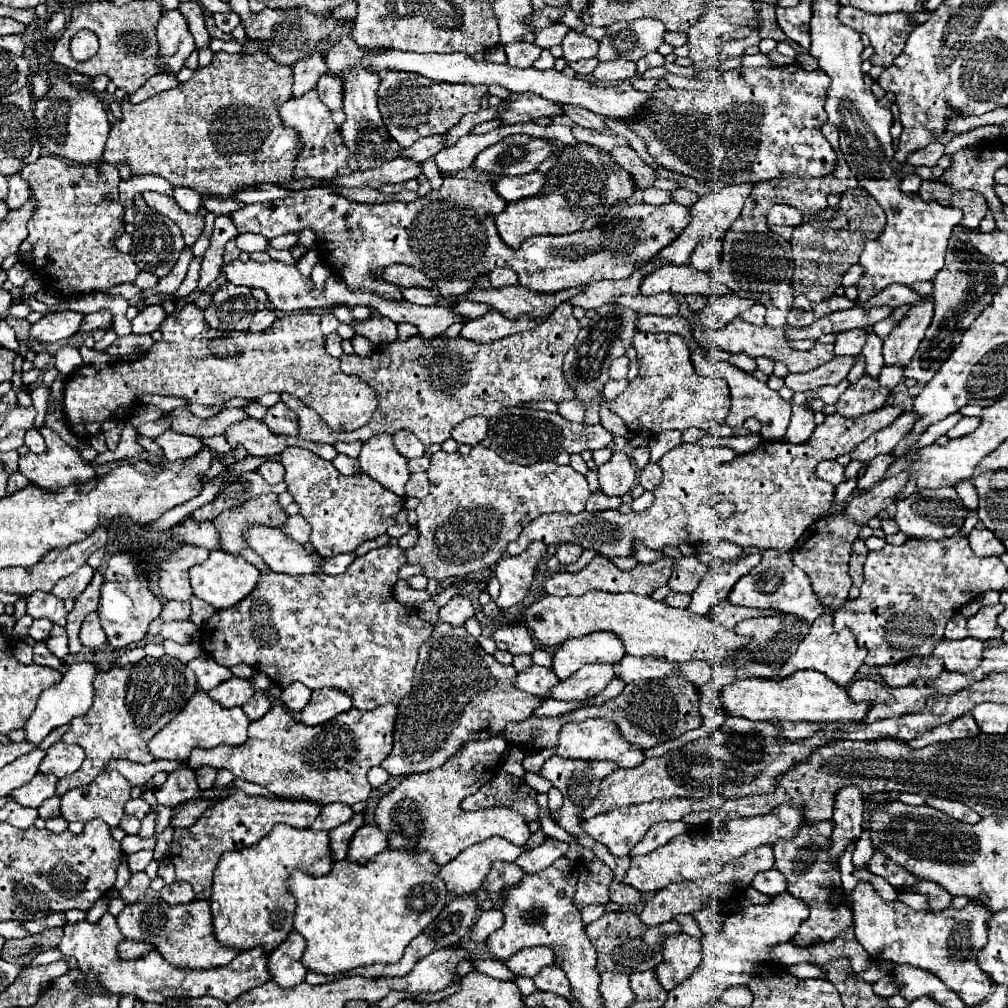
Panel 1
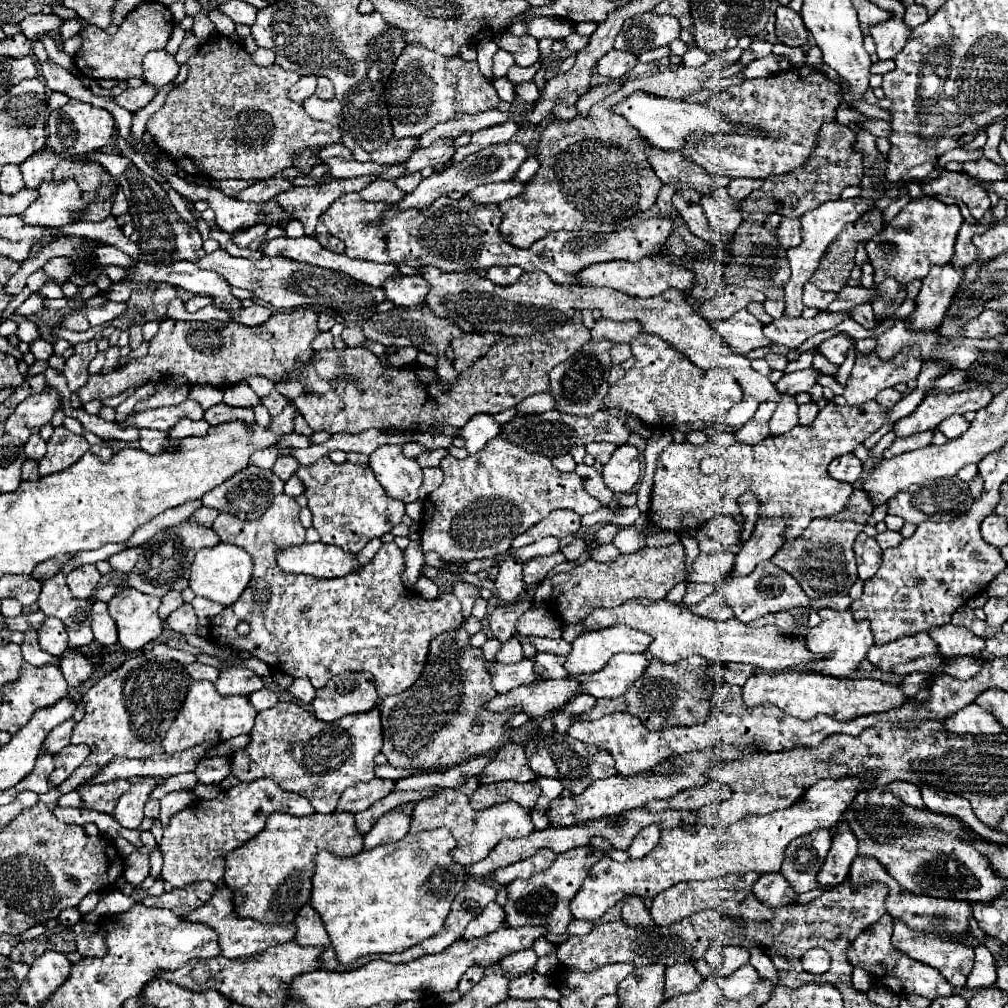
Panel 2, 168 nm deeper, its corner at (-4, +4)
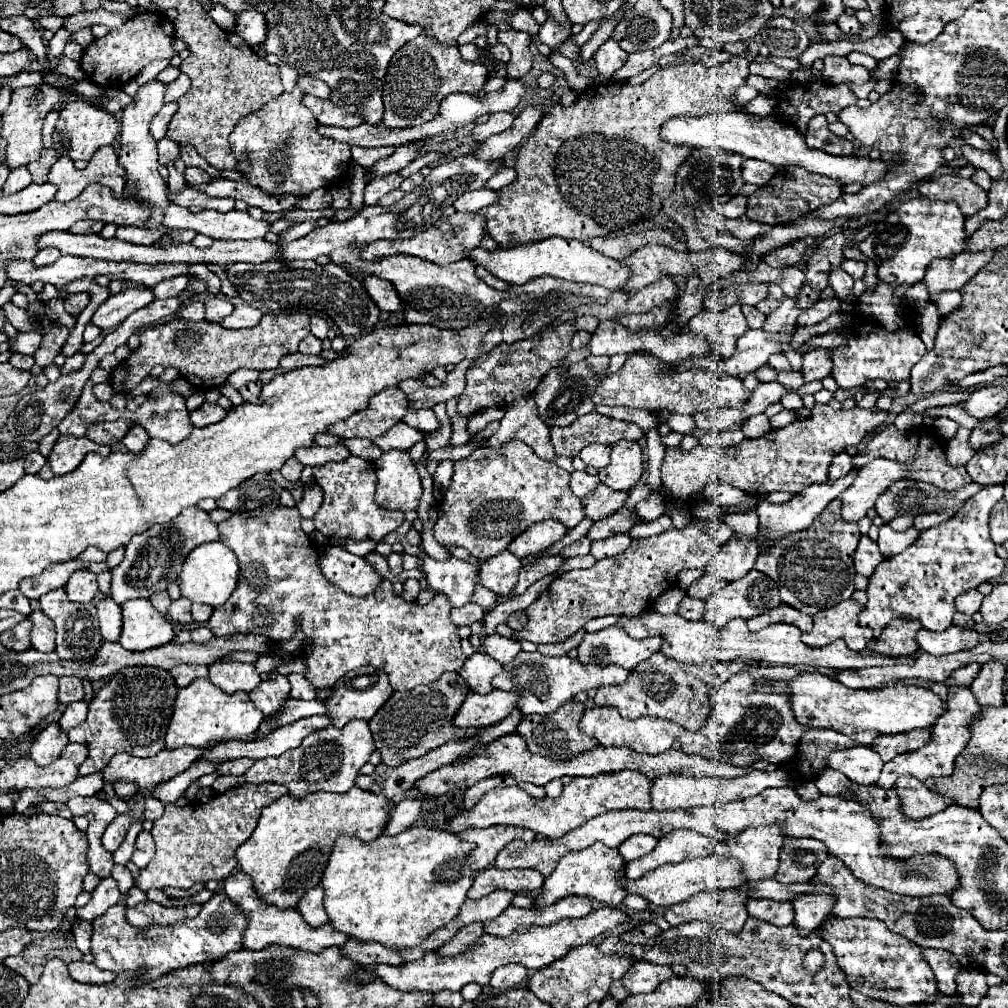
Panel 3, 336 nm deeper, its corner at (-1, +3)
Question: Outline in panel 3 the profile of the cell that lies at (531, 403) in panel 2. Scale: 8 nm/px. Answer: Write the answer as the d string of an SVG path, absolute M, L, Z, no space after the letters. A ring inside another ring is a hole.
M523 396L505 408L505 416L501 420L501 426L491 436L487 446L493 450L499 450L509 440L525 442L543 460L555 458L549 428L539 420L539 416L535 412L535 402L531 396Z

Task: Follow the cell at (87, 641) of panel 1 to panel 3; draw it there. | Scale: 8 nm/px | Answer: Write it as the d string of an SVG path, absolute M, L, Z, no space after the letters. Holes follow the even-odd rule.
M101 598L97 602L97 616L101 626L101 636L107 642L119 642L121 628L123 628L123 616L121 606L113 602L113 598Z

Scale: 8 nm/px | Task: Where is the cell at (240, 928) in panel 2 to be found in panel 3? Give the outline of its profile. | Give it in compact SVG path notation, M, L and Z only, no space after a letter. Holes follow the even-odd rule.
M238 871L229 876L224 881L224 891L231 898L231 901L235 902L239 909L247 916L249 916L249 926L247 930L243 932L243 946L245 948L251 948L251 950L263 950L265 946L269 944L285 944L285 946L293 946L293 948L299 948L299 950L309 950L309 952L321 952L323 948L329 948L329 946L343 946L349 936L341 934L333 928L331 922L319 926L319 928L313 928L309 926L303 916L299 914L297 908L287 908L287 910L281 910L277 906L267 906L257 890L253 887L253 880L249 874Z

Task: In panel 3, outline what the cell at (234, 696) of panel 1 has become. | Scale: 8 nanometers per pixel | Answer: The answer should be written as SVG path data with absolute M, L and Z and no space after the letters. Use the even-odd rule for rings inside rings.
M219 660L209 666L209 680L223 692L231 694L235 690L249 692L259 684L259 674L255 664L241 664L235 660Z

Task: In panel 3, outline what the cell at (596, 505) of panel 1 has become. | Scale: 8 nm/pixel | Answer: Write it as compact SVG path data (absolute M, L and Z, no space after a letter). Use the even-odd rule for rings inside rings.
M571 472L571 492L577 498L587 496L587 492L591 492L591 488L595 488L599 484L597 476L591 476L587 472Z

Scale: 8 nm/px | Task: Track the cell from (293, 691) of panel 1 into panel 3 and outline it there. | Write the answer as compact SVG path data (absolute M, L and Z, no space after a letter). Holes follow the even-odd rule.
M289 674L287 676L291 684L291 698L297 700L315 700L315 688L303 674Z

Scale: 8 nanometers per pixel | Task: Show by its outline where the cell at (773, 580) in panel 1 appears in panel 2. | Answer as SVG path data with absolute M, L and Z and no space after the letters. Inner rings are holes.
M766 561L762 565L758 565L750 575L742 577L742 579L728 579L726 581L726 587L722 587L722 591L718 591L726 603L732 607L734 615L742 621L742 623L750 623L752 619L758 619L762 615L768 615L768 613L776 613L776 611L786 611L786 609L794 609L794 607L812 607L816 611L824 609L824 607L830 607L830 609L836 609L836 611L846 611L852 603L850 595L826 595L826 597L820 597L820 599L810 599L800 583L784 569L780 569L778 565L774 565L772 561Z

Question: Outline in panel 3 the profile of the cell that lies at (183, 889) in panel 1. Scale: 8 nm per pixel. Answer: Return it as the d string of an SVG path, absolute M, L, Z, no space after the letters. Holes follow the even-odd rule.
M145 900L133 908L127 908L125 918L131 926L143 930L143 928L149 928L151 924L169 926L169 924L175 924L185 918L195 918L199 912L201 912L201 904L189 904L183 908L165 908L157 902Z

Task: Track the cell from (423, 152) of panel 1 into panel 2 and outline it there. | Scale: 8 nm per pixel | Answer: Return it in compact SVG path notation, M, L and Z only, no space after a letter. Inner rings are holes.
M418 137L392 139L392 143L386 143L386 147L374 151L370 159L376 163L406 163L416 149L418 149Z

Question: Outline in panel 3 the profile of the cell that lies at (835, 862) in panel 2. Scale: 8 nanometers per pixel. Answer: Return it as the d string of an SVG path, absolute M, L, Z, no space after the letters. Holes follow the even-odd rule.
M799 896L799 900L793 900L793 910L793 926L797 926L801 936L809 936L827 920L831 912L831 900L827 900L827 896Z

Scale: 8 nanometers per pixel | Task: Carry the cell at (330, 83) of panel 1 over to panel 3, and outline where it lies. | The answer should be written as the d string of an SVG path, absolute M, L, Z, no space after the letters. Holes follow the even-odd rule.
M299 76L297 80L297 86L305 92L305 94L311 94L311 96L319 96L319 98L329 98L329 88L327 84L323 84L321 80L313 78L313 76Z

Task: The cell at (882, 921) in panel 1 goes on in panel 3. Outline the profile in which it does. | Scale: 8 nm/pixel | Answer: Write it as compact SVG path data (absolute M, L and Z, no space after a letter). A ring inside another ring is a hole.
M923 950L923 958L927 960L927 964L931 966L935 980L937 980L937 990L941 994L953 996L955 994L955 976L961 970L961 964L955 960L955 956L951 956L949 952L943 950Z

